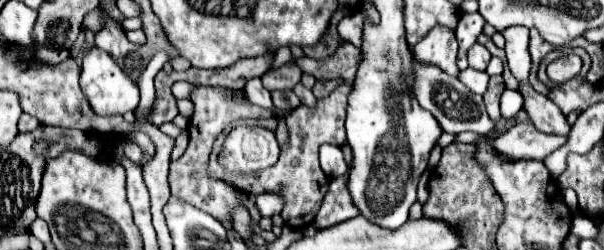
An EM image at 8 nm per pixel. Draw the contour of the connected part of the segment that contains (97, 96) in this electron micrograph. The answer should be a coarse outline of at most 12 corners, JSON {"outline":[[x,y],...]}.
{"outline":[[97,46],[83,54],[81,88],[103,116],[133,112],[137,84]]}

